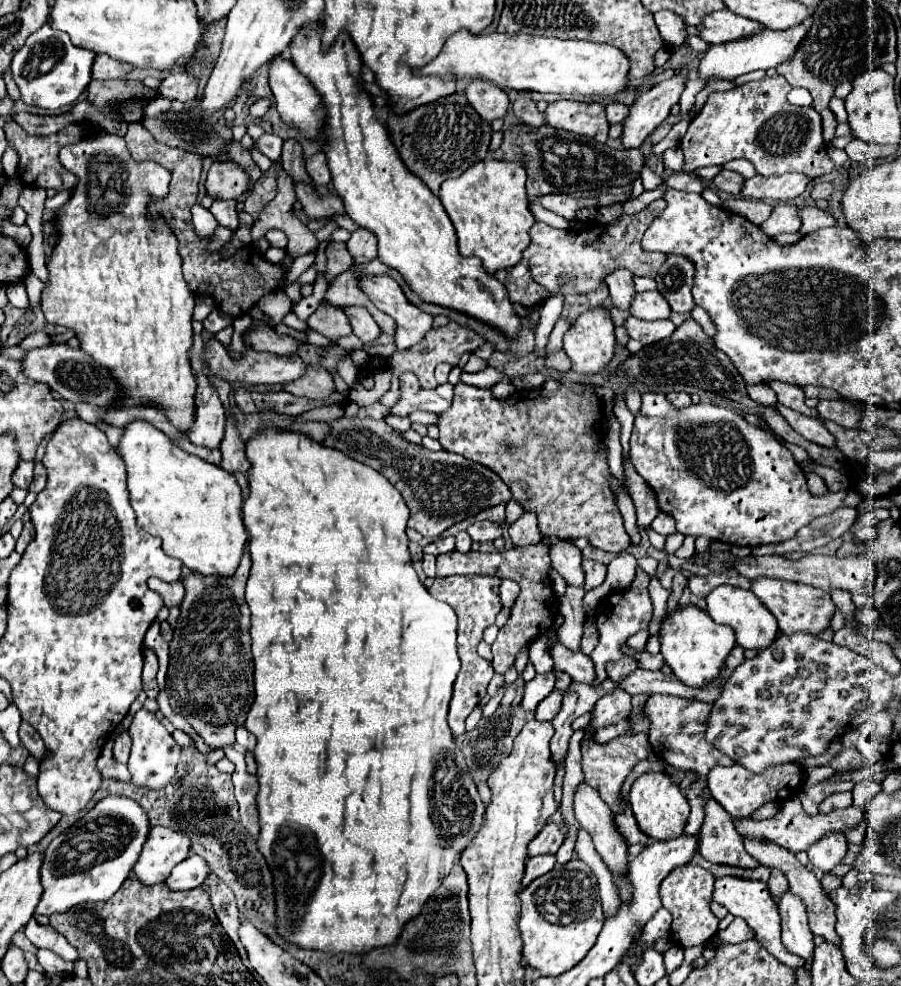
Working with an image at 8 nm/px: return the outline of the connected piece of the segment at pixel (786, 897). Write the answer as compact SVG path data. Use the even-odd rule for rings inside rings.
M787 889L779 897L779 915L781 915L781 927L783 927L783 945L795 953L801 955L805 961L811 961L813 957L813 935L807 925L807 907L805 903Z

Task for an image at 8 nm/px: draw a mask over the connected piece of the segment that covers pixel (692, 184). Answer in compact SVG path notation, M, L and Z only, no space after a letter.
M671 173L669 177L663 179L663 183L667 187L673 187L673 189L681 189L681 191L695 191L695 193L701 193L703 191L703 183L699 179L697 173Z

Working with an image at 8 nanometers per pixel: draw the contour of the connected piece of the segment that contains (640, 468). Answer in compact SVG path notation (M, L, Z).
M643 391L641 411L635 415L635 427L629 445L631 463L655 491L659 509L675 519L677 531L683 535L705 535L713 541L723 541L729 545L757 547L793 539L795 533L815 517L827 515L837 507L857 507L861 503L861 495L855 491L827 493L821 497L811 495L803 469L793 459L783 441L755 425L749 425L731 409L717 405L699 403L687 409L679 409L671 405L663 393Z

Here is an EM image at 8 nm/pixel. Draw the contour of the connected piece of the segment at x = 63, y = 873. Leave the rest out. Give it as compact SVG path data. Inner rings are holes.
M123 795L103 797L91 811L55 837L43 853L43 865L39 871L43 895L37 905L37 913L53 915L69 911L85 901L111 899L137 863L149 829L147 813L135 799ZM77 859L87 859L87 871L79 871Z

